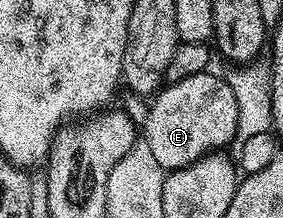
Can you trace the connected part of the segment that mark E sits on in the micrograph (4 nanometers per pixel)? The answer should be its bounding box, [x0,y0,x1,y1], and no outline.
[143,70,237,170]

